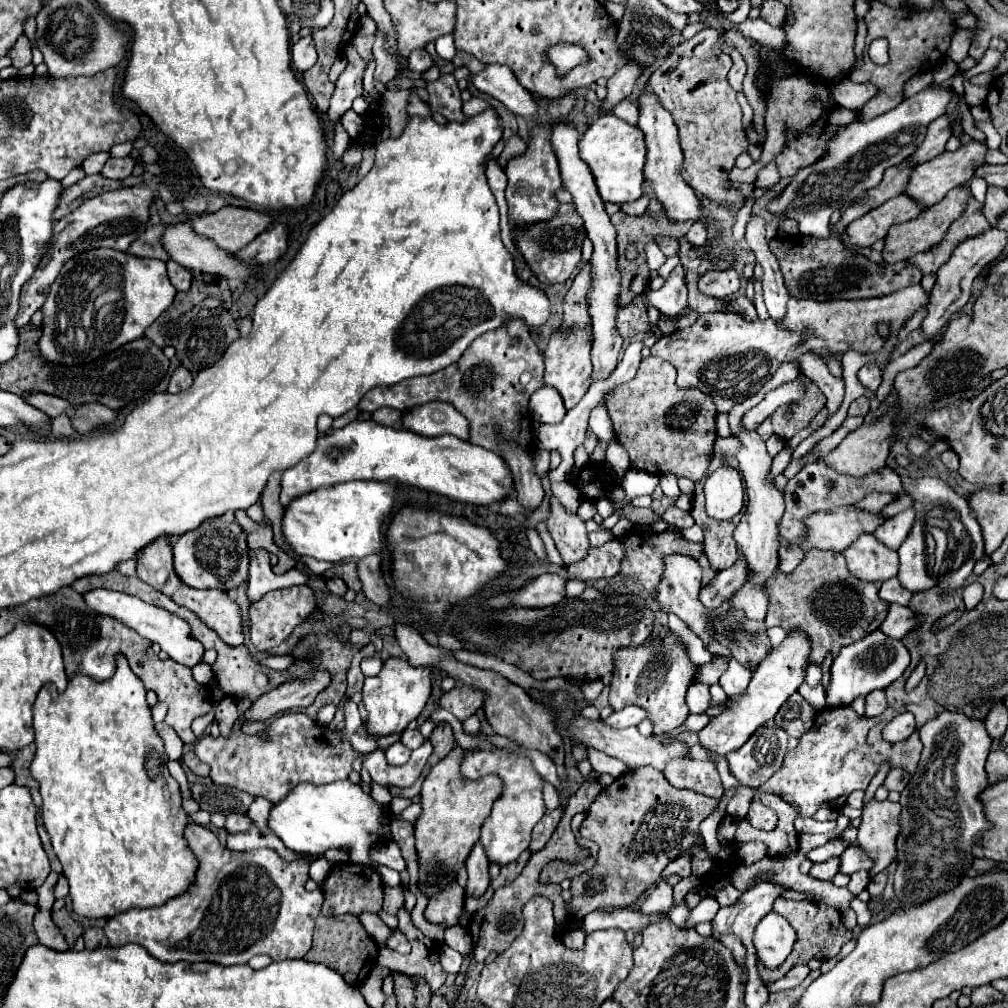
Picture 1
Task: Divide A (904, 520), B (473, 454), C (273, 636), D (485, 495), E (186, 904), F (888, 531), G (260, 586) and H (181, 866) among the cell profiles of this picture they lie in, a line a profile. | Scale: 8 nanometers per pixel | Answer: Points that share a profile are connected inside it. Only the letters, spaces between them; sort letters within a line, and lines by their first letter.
A F
B D
C
E
G
H

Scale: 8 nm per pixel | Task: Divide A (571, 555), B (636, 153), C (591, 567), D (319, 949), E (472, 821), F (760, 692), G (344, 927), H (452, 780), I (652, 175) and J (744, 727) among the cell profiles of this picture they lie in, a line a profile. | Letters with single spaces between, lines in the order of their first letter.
A
B
C
D G
E H
F J
I

